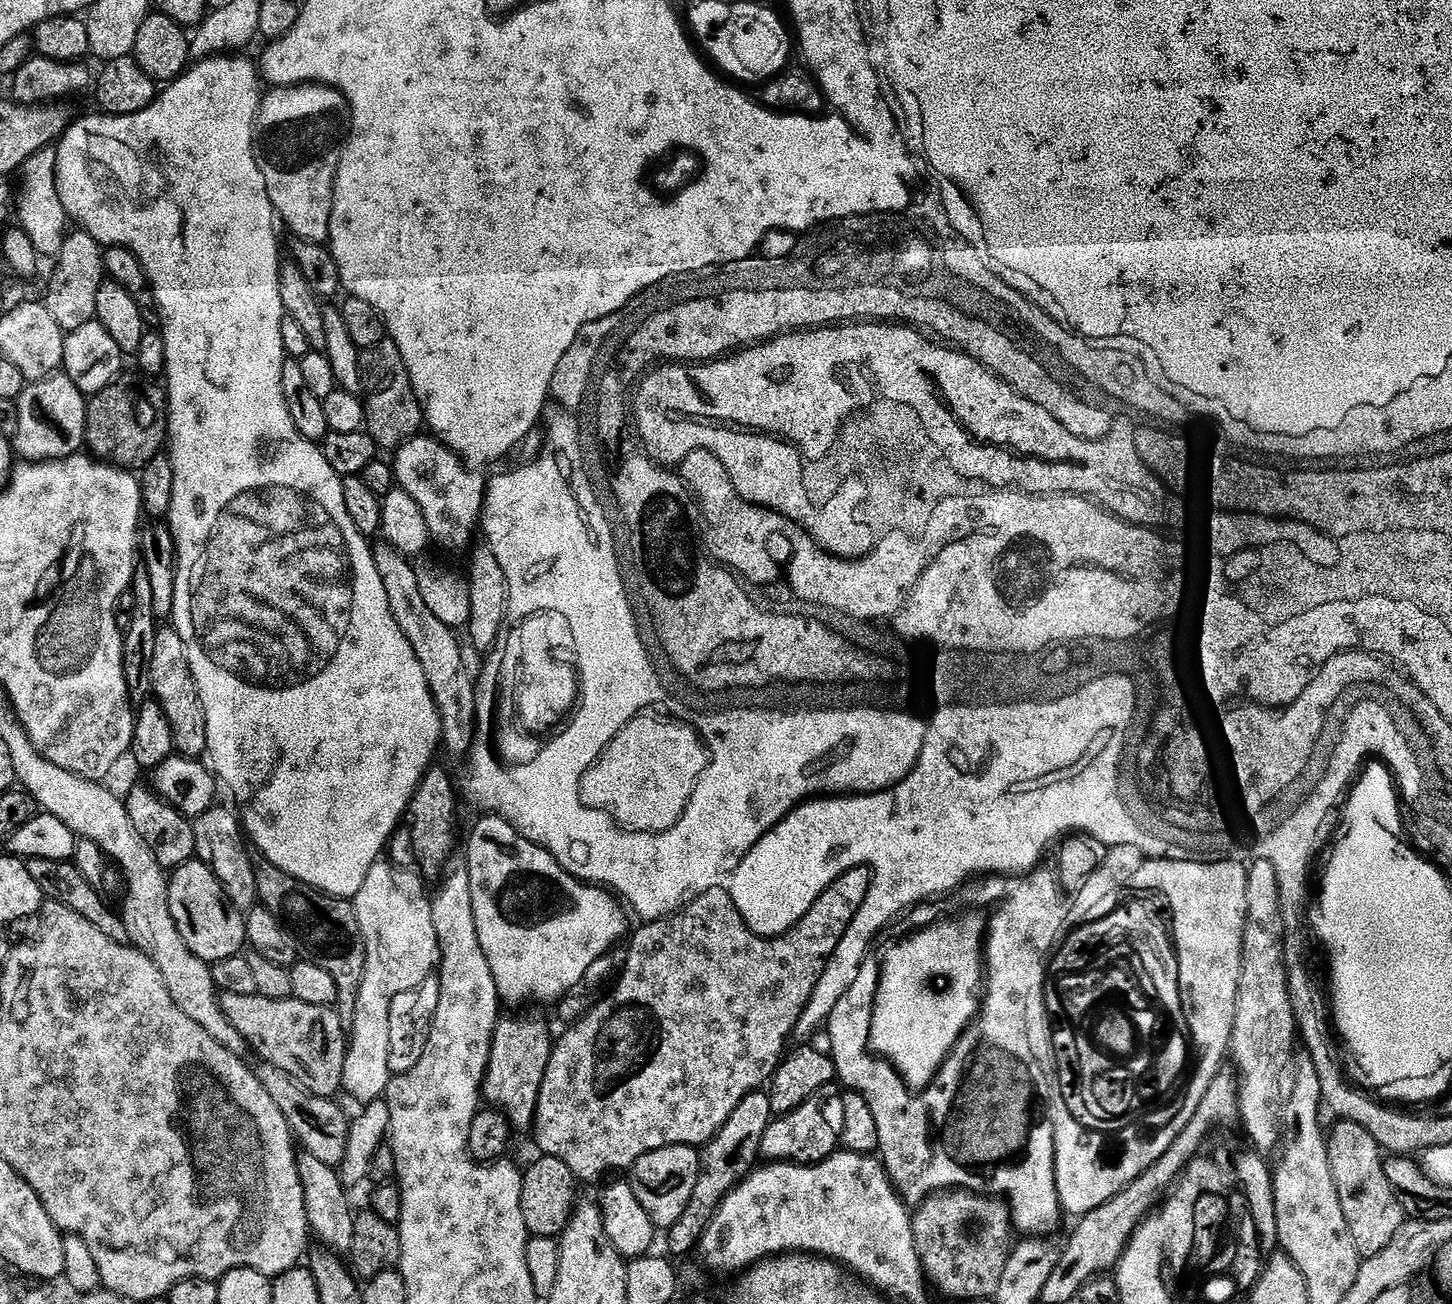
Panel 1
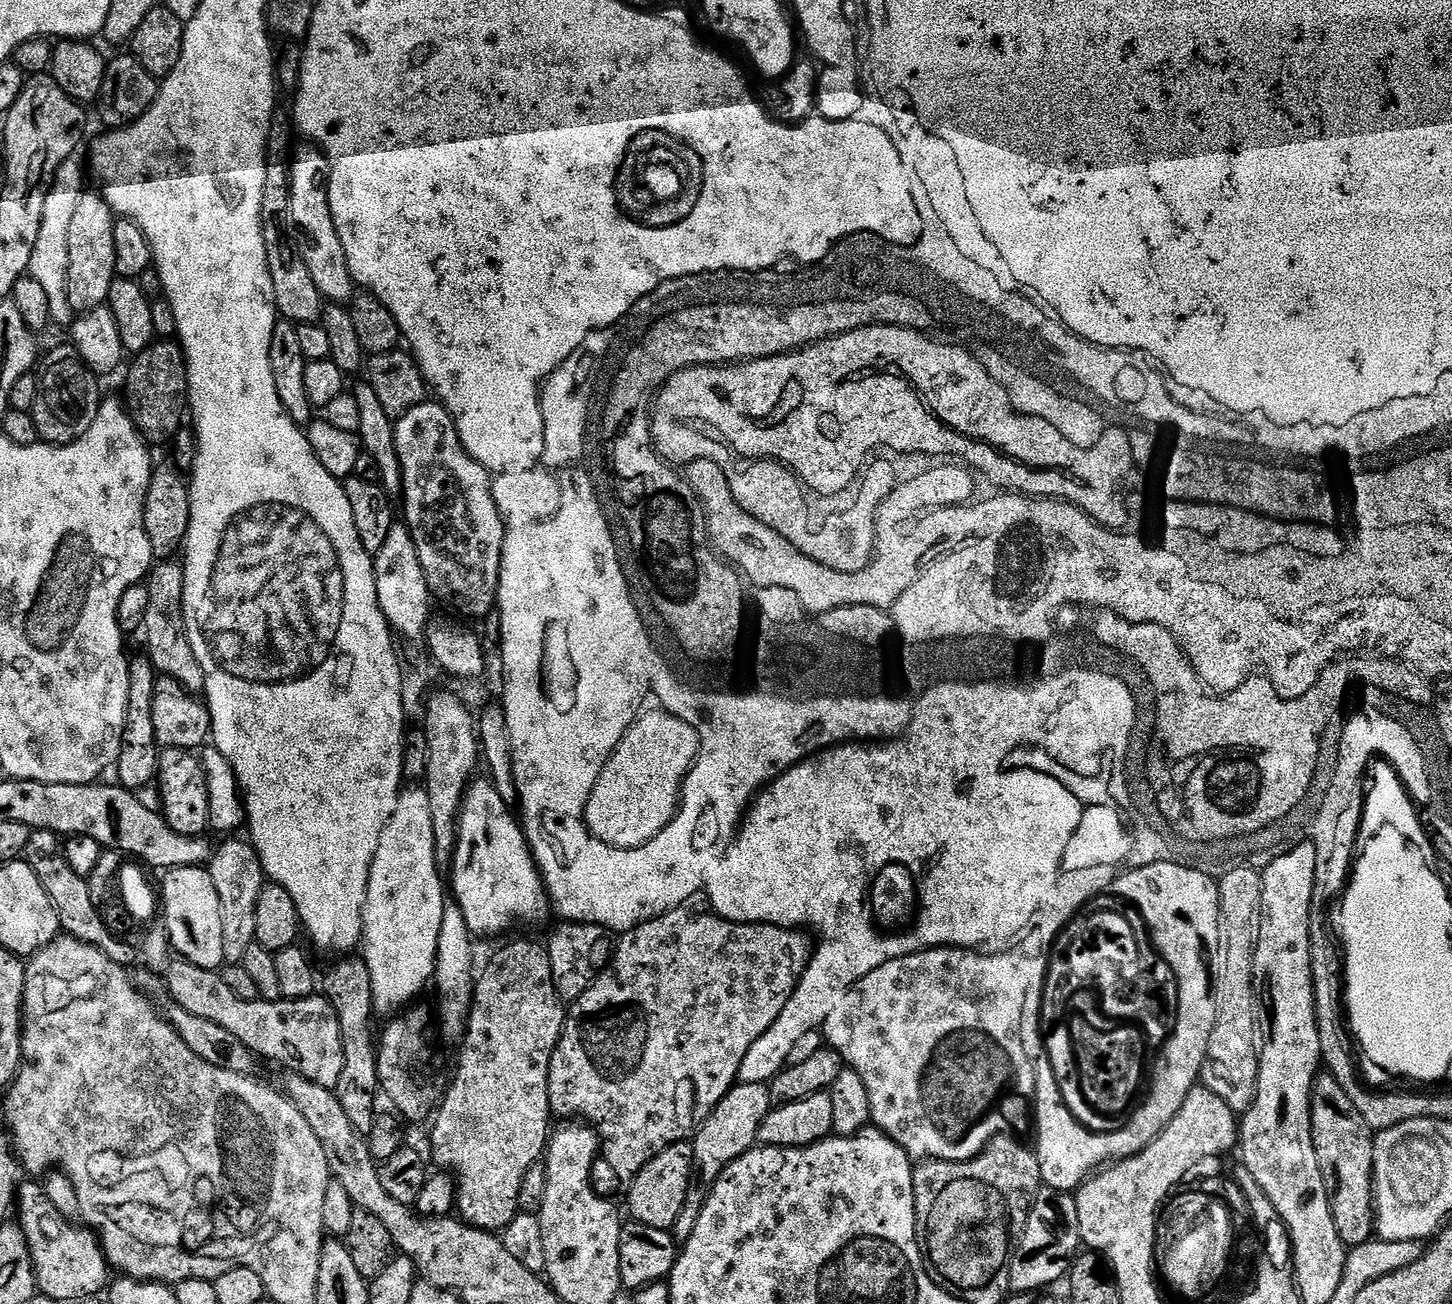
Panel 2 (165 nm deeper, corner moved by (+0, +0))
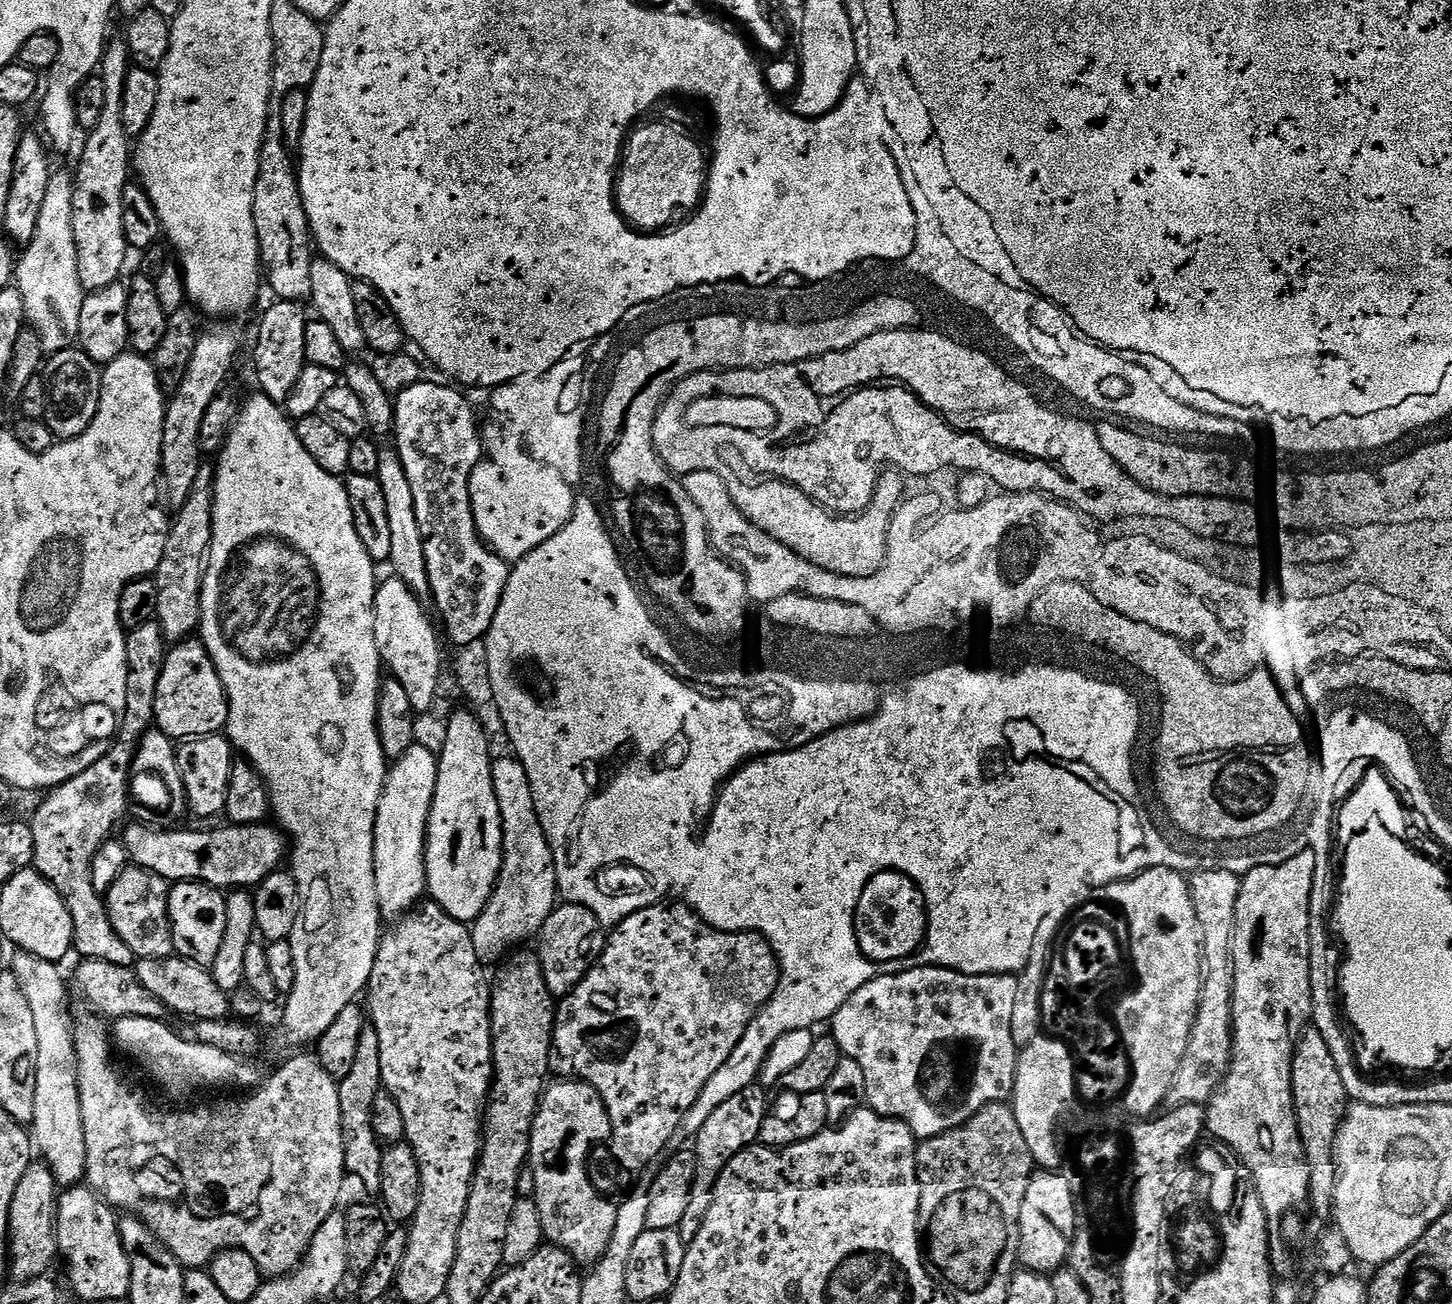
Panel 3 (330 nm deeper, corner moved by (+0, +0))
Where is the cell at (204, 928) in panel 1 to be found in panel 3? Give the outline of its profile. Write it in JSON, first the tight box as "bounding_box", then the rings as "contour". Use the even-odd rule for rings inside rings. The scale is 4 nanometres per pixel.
{"bounding_box":[168,882,226,969],"contour":[[[199,882],[173,883],[168,894],[168,922],[172,927],[175,955],[211,969],[214,958],[218,958],[218,946],[222,946],[222,934],[226,930],[225,893]]]}

